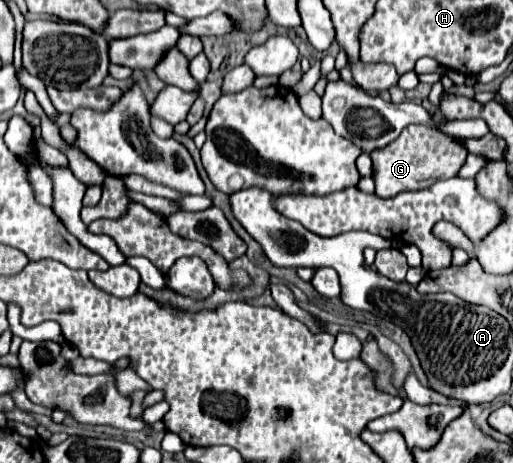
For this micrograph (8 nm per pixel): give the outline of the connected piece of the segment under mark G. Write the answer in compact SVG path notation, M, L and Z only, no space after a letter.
M408 125L396 141L392 141L388 147L374 151L370 155L374 163L372 179L376 183L376 195L394 197L400 191L426 189L440 179L450 179L458 173L466 155L468 151L460 143L456 143L454 137L444 135L438 129L430 129L422 125Z

